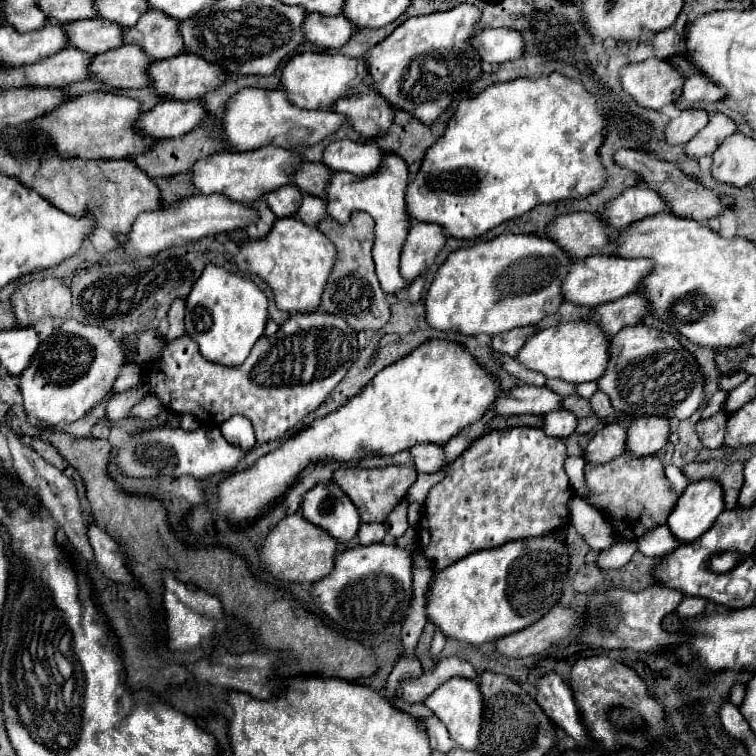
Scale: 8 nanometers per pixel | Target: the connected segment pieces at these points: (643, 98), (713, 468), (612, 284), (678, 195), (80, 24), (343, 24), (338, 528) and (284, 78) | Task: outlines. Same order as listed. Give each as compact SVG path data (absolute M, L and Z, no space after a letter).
M650 58L626 64L620 70L620 84L638 106L662 110L666 104L678 100L684 78L668 60Z
M710 460L704 464L686 464L682 472L690 482L698 482L702 478L716 480L724 490L724 506L726 510L736 508L736 498L742 486L742 462L718 462Z
M600 254L600 256L588 256L584 260L576 260L566 278L562 280L562 294L566 302L572 302L576 306L598 306L604 302L612 302L616 298L628 296L630 292L634 292L640 284L640 280L644 278L644 274L648 274L652 262L646 258L616 258L610 254Z
M618 150L614 154L614 162L622 168L632 170L634 174L640 176L640 180L654 192L658 192L670 206L670 212L682 218L692 218L692 220L708 220L708 218L716 218L718 214L722 214L726 210L726 204L720 202L720 198L708 190L706 186L702 186L700 182L688 178L684 172L678 170L676 164L672 162L664 162L656 156L650 156L648 152L640 152L640 150Z
M90 18L90 20L78 20L68 22L62 26L68 38L68 44L86 52L86 54L100 54L104 50L114 50L116 46L124 44L120 34L122 28L102 20L102 18Z
M308 12L302 22L302 32L308 42L312 42L318 48L334 48L338 50L348 42L352 34L350 22L340 16L324 16L316 12Z
M334 482L316 484L302 502L302 516L326 530L340 544L350 544L362 524L358 508Z
M304 52L304 54L294 54L288 64L282 68L280 84L288 94L288 102L298 106L298 108L330 108L336 100L340 100L344 94L352 94L352 90L368 76L366 62L364 60L354 60L354 58L344 58L342 54L334 52Z

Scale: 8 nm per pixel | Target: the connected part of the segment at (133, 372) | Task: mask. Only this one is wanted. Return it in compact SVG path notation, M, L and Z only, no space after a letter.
M130 362L130 364L126 364L126 366L120 370L120 374L118 374L112 390L114 390L114 392L124 392L124 390L136 386L138 380L140 380L140 368Z

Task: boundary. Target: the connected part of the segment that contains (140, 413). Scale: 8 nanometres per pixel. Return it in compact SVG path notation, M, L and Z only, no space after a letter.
M148 394L148 396L144 396L132 410L130 410L130 414L128 414L128 418L140 418L140 420L150 420L150 418L154 418L156 414L160 414L162 412L162 402L156 398L156 396L152 396L152 394Z

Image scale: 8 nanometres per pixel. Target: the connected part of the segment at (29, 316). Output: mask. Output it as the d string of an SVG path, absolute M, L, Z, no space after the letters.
M60 278L32 280L14 290L12 306L22 324L34 324L46 316L66 316L70 310L70 288Z

